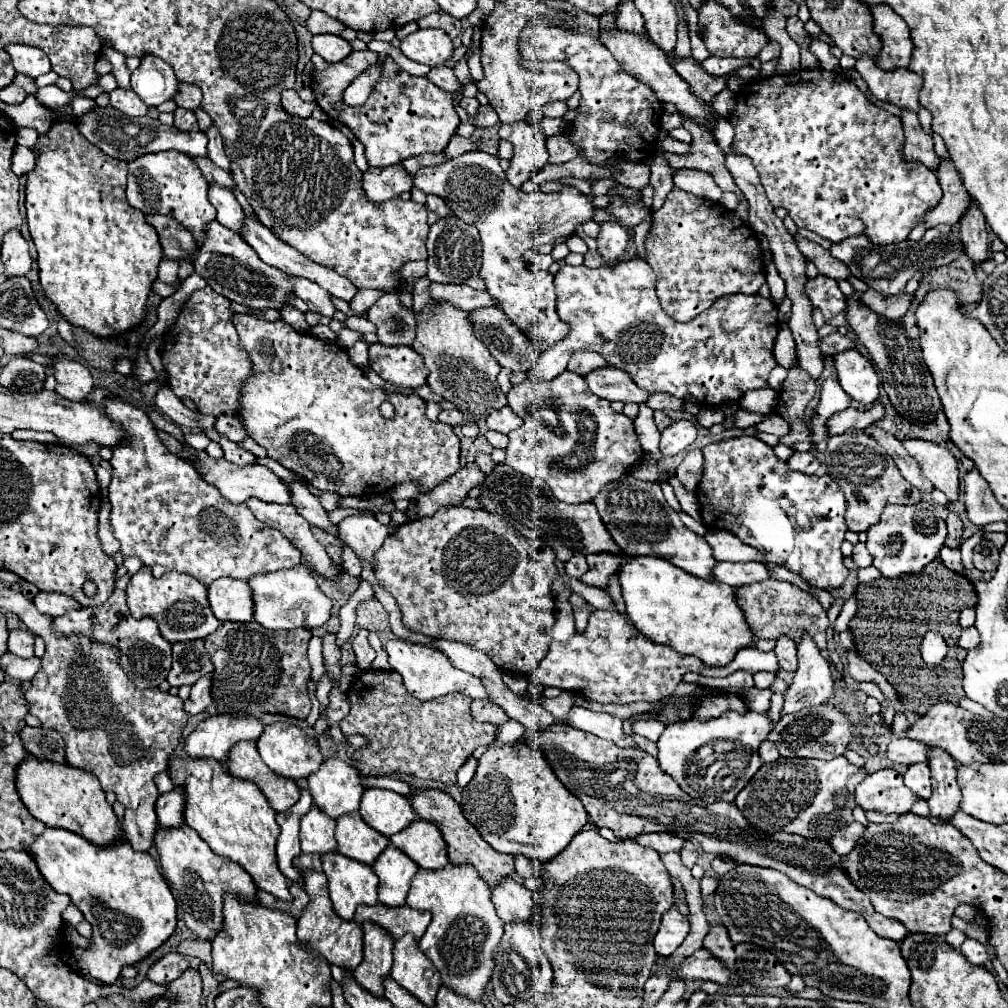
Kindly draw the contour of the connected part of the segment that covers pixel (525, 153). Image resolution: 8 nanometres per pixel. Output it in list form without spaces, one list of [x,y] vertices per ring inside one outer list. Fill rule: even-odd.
[[[518,121],[510,125],[502,125],[498,131],[500,139],[506,139],[514,145],[514,155],[510,159],[510,169],[506,177],[512,187],[520,189],[526,179],[538,169],[542,169],[548,161],[546,137],[530,123]]]

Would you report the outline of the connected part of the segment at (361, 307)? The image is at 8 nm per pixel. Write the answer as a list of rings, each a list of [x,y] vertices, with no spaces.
[[[359,289],[355,297],[350,301],[350,307],[355,313],[364,314],[384,293],[373,289]]]

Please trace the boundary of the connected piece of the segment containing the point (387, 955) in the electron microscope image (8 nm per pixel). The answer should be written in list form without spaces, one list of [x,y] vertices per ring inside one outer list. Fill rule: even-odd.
[[[364,923],[362,931],[364,931],[364,959],[352,971],[352,975],[364,989],[374,993],[376,997],[384,997],[382,981],[384,977],[390,975],[394,939],[382,927],[376,927],[376,923]]]

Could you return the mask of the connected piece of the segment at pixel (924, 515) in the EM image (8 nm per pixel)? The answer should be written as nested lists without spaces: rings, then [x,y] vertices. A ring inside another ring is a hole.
[[[934,503],[916,505],[888,505],[876,525],[868,529],[868,551],[874,557],[874,567],[888,579],[904,579],[908,575],[922,575],[924,567],[938,557],[946,539],[946,521]]]

